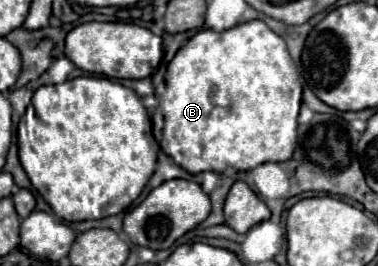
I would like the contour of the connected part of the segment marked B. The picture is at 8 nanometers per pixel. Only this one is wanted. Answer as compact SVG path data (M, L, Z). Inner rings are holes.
M247 21L241 23L237 27L231 27L229 31L223 33L215 33L209 29L201 29L197 35L193 35L185 47L181 47L177 51L177 55L173 57L173 61L167 67L167 73L164 73L165 83L167 83L167 91L165 97L161 99L161 103L157 102L157 107L161 107L163 115L165 115L165 127L163 127L163 139L161 139L161 149L177 163L181 165L187 173L197 175L203 171L215 171L215 173L223 173L225 167L235 167L237 171L249 171L259 167L261 163L267 161L287 161L291 159L291 155L298 143L298 115L299 107L301 107L301 90L303 85L300 80L299 73L295 69L295 63L287 51L285 41L273 33L263 21Z

